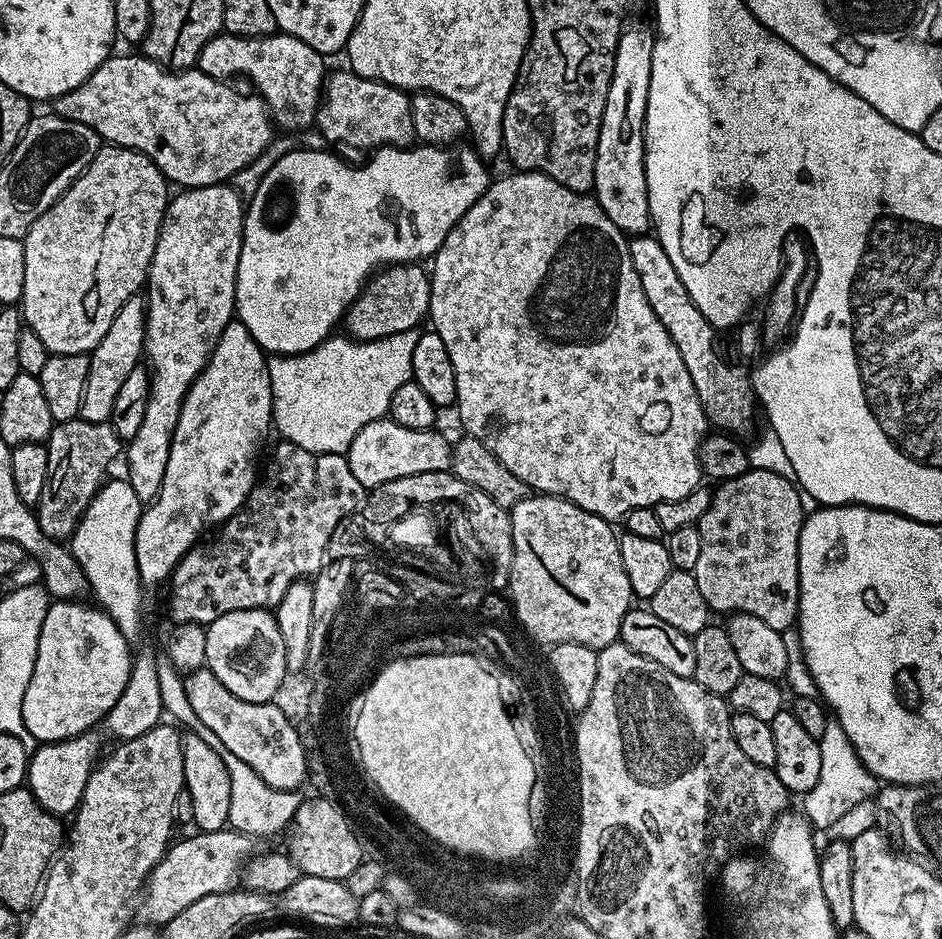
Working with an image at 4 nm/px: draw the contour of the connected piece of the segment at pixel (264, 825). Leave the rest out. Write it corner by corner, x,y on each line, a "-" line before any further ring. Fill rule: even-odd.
167,662
158,663
158,690
162,690
162,706
165,713
177,725
183,726
187,731
205,742
206,746
210,746
212,750
220,754
223,761
226,762
227,773
230,774
230,814
228,815
229,827
235,832
241,832
246,836
259,838
259,836
272,836
280,830
284,831
291,825
291,820
300,805
302,796
299,791
293,790
278,791
277,788
271,788
260,780
250,766
246,762
242,762
240,758
226,752
225,747
213,730
207,729
202,721
198,718
198,714
194,714
194,710
190,707
190,698
186,698
186,690
184,689
184,676
177,672
171,664

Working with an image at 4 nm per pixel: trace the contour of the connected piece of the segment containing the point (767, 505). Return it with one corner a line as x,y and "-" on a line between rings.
749,467
747,472
738,474
738,478
730,478
723,481
713,491
710,506
706,510
706,514
702,514
698,525
702,534
702,551
698,557
698,566
694,569
698,590
702,590
702,598
706,598
709,609
713,613
735,614
737,612
745,612
754,618
762,618
762,622
766,622
766,626
778,630
781,634
797,623
800,615
800,531
804,525
804,517
806,515
802,502
798,502
800,491
801,489
793,481
782,478
782,474
774,474
770,470
753,467

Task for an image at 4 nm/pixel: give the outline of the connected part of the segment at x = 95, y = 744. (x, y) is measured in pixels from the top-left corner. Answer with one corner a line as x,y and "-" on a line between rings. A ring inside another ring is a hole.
89,730
80,736
72,737
70,740
59,740
53,744
40,744
31,753
26,787
51,816
64,818
66,815
65,817
67,817
69,814
75,813
76,807
80,805
80,799
86,790
86,782
101,755
98,733
99,731

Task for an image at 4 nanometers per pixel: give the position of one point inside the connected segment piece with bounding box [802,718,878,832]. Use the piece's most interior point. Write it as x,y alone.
844,781

